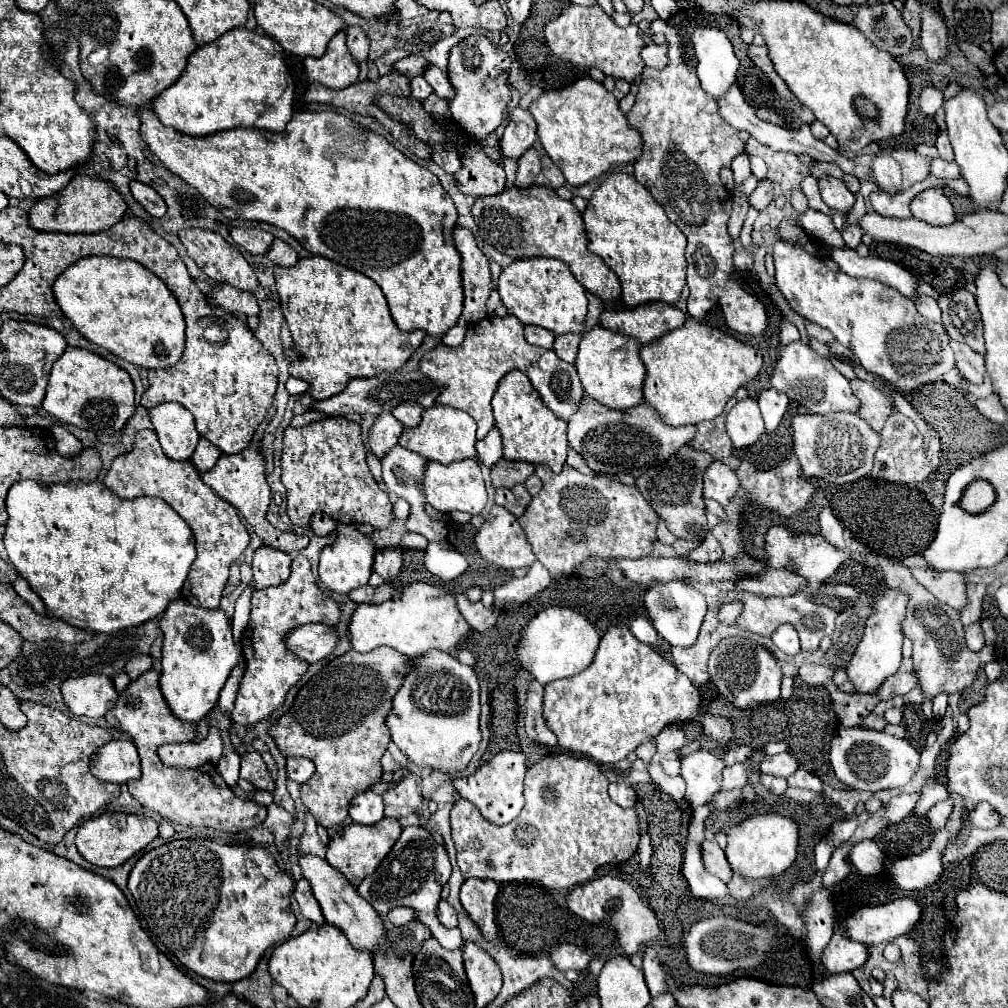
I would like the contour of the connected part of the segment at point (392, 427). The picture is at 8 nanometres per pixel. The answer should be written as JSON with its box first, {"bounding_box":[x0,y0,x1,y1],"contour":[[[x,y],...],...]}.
{"bounding_box":[369,412,403,458],"contour":[[[381,412],[375,424],[371,426],[369,448],[373,450],[375,456],[381,458],[385,452],[389,452],[397,444],[401,432],[403,432],[403,424],[391,412]]]}

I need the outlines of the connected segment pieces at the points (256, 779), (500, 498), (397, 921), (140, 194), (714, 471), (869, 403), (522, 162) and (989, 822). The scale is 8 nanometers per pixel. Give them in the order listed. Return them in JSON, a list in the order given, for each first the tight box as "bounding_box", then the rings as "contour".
[{"bounding_box":[241,752,275,792],"contour":[[[247,752],[241,758],[241,778],[253,782],[257,790],[267,790],[267,792],[275,790],[275,780],[271,778],[259,752]]]},{"bounding_box":[495,488,525,518],"contour":[[[499,488],[499,490],[495,490],[495,504],[507,508],[507,510],[509,510],[513,516],[517,516],[517,518],[525,512],[525,508],[517,502],[517,498],[511,494],[509,488]]]},{"bounding_box":[387,908,415,926],"contour":[[[391,908],[391,912],[387,912],[387,918],[393,926],[401,926],[401,924],[415,920],[415,910],[413,908]]]},{"bounding_box":[131,180,167,218],"contour":[[[135,180],[135,182],[131,182],[131,192],[133,192],[135,200],[137,200],[151,216],[161,218],[161,216],[167,212],[167,206],[165,206],[163,198],[161,198],[151,186],[147,186],[147,184]]]},{"bounding_box":[703,462,741,506],"contour":[[[723,462],[711,464],[703,474],[703,496],[713,498],[723,506],[729,504],[729,500],[737,494],[739,486],[741,486],[741,482],[739,482],[735,470],[731,470]]]},{"bounding_box":[851,380,893,432],"contour":[[[851,380],[851,388],[855,392],[855,396],[859,398],[861,406],[859,406],[859,416],[871,424],[871,428],[875,428],[875,432],[881,432],[885,420],[891,416],[893,412],[893,402],[873,384],[863,382],[863,380]]]},{"bounding_box":[515,148,541,188],"contour":[[[529,148],[519,158],[519,168],[515,176],[515,188],[529,188],[535,182],[535,176],[541,172],[541,154],[535,148]]]},{"bounding_box":[971,802,1001,828],"contour":[[[981,802],[979,808],[971,812],[971,822],[977,828],[995,828],[995,826],[999,826],[1001,816],[999,816],[999,812],[995,812],[995,808],[991,808],[991,804]]]}]

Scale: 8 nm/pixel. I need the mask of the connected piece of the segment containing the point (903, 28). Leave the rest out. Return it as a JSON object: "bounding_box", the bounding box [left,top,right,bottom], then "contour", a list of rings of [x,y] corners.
{"bounding_box":[853,4,913,58],"contour":[[[893,4],[861,6],[853,24],[865,34],[867,40],[871,40],[877,48],[887,50],[895,58],[911,52],[913,48],[911,28],[905,24],[901,12]]]}

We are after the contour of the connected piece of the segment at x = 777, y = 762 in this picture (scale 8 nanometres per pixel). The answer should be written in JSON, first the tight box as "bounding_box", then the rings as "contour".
{"bounding_box":[759,754,801,778],"contour":[[[777,754],[777,756],[767,756],[767,758],[761,762],[759,770],[761,770],[761,772],[767,772],[767,774],[771,774],[771,776],[783,776],[783,778],[787,778],[787,776],[791,776],[799,766],[801,766],[801,762],[799,762],[793,754]]]}

